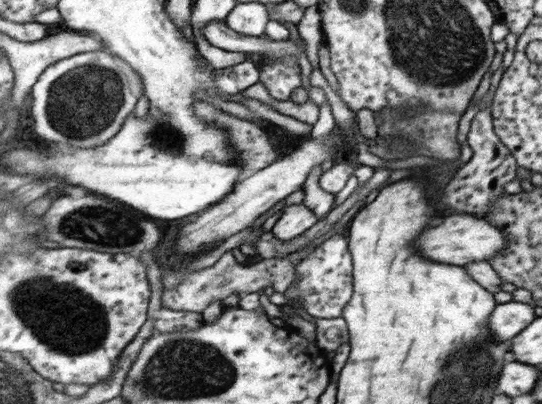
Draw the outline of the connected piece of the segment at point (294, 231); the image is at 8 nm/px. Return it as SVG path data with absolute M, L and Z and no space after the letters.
M302 202L298 205L288 205L281 211L271 232L274 233L276 239L290 241L313 228L317 221L311 209L303 205Z

